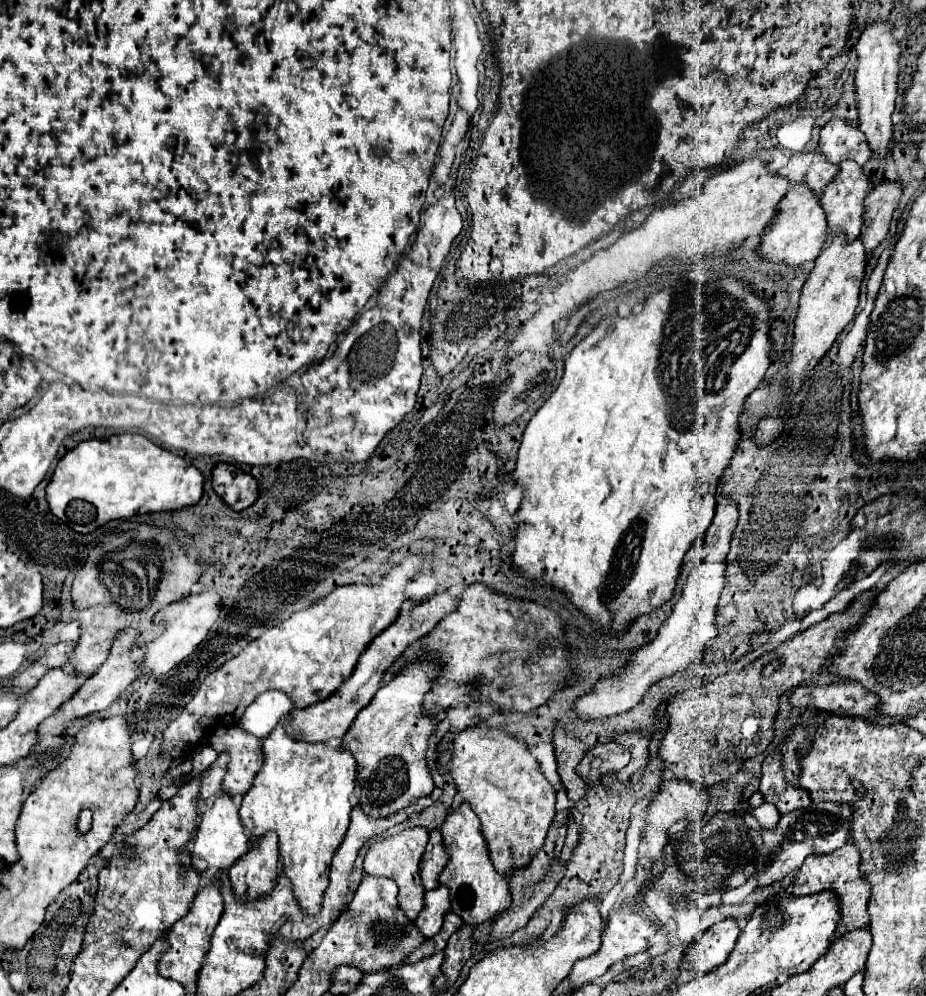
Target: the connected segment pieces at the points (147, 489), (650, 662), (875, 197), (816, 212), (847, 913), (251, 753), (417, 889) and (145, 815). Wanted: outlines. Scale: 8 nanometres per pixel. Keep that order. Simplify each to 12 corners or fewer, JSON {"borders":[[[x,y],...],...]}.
{"borders":[[[146,436],[86,440],[54,470],[54,516],[88,534],[174,512],[204,478]],[[716,502],[706,556],[654,642],[572,704],[584,722],[628,712],[700,660],[718,634],[738,506]],[[880,182],[864,200],[868,256],[886,238],[902,190]],[[792,186],[756,248],[800,266],[826,248],[816,194]],[[852,842],[806,858],[792,894],[824,890],[840,904],[838,930],[868,928],[868,884]],[[222,726],[208,744],[230,754],[222,792],[246,794],[262,768],[264,740]],[[404,830],[370,846],[364,872],[392,878],[414,920],[424,906],[418,862],[428,830]],[[154,798],[142,812],[128,814],[116,828],[114,844],[140,830],[160,808]]]}

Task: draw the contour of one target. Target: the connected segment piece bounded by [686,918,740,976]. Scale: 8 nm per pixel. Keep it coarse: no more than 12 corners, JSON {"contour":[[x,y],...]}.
{"contour":[[722,920],[686,952],[694,974],[722,966],[738,924]]}

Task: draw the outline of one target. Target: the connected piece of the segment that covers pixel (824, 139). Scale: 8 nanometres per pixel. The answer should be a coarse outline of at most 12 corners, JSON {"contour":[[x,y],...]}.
{"contour":[[844,120],[820,130],[818,150],[832,164],[872,156],[864,134]]}

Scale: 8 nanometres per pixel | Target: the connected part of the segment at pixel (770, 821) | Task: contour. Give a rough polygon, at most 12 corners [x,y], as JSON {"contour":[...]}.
{"contour":[[776,806],[750,808],[762,828],[776,826],[780,812]]}

